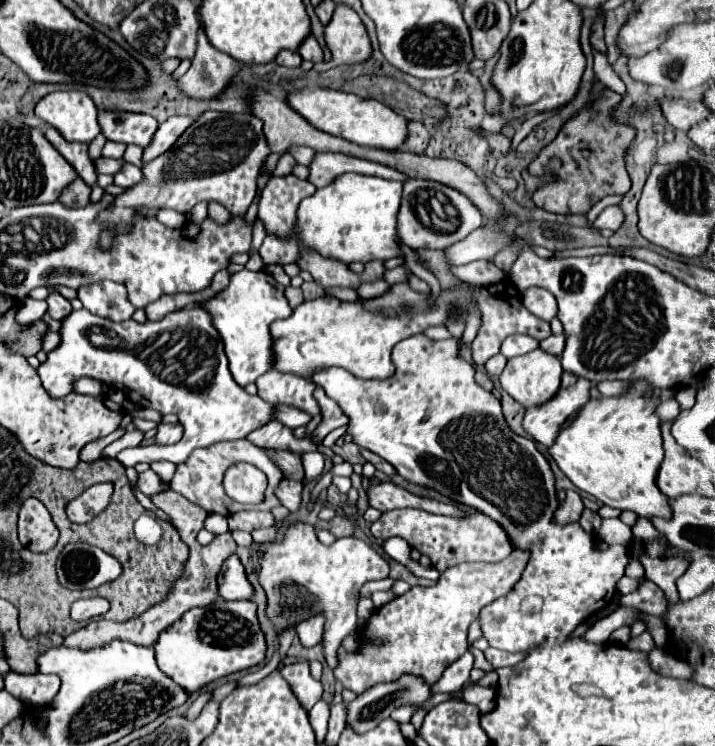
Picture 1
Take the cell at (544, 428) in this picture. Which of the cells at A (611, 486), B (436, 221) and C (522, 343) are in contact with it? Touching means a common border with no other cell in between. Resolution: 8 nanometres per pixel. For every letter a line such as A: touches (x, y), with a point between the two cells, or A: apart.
A: touches (566, 424)
B: apart
C: apart

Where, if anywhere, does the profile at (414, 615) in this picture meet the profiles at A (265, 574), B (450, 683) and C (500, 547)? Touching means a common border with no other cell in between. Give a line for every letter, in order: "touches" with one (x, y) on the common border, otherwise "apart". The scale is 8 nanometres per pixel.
A: touches (338, 659)
B: touches (449, 665)
C: touches (478, 561)

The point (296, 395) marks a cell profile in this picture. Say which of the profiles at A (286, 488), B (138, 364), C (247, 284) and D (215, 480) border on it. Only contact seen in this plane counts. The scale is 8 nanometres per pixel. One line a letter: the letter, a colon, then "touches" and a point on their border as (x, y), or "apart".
A: apart
B: touches (264, 399)
C: touches (263, 374)
D: apart

